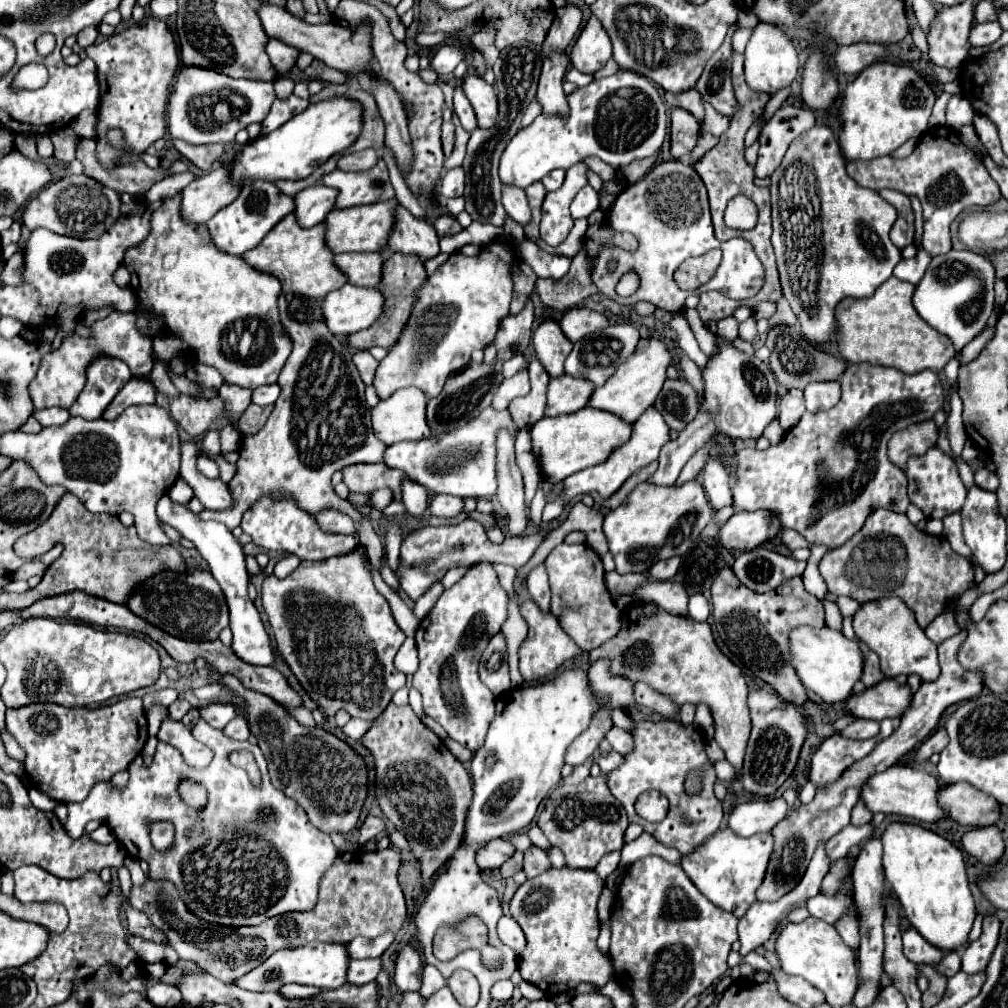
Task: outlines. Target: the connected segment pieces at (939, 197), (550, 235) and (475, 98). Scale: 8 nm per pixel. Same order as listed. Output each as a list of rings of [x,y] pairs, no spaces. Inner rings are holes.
[[[935,127],[927,131],[917,143],[915,151],[905,159],[879,157],[869,163],[855,161],[855,163],[847,163],[847,173],[861,187],[871,187],[875,191],[889,187],[919,197],[925,219],[921,245],[931,257],[951,251],[949,225],[959,215],[959,211],[967,207],[987,207],[1001,197],[999,187],[987,173],[983,161],[975,153],[971,153],[971,149],[963,145],[963,141],[959,141],[957,131],[953,131],[951,127]]]
[[[577,163],[575,167],[567,169],[565,183],[557,191],[547,193],[547,197],[543,201],[543,217],[539,223],[541,239],[547,245],[555,247],[555,245],[563,243],[565,237],[569,235],[569,231],[573,227],[569,205],[571,205],[573,197],[577,195],[577,191],[587,185],[585,171],[587,171],[587,167],[583,163]]]
[[[467,75],[461,83],[461,89],[465,91],[467,99],[471,101],[479,127],[491,127],[491,121],[497,119],[497,95],[489,83],[485,83],[483,77]]]

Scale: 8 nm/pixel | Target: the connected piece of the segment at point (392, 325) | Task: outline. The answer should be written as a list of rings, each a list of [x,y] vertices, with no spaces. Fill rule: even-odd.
[[[389,253],[385,263],[383,263],[383,273],[381,273],[381,285],[379,285],[379,291],[383,293],[385,297],[385,305],[383,305],[383,313],[379,315],[379,319],[375,321],[375,325],[371,325],[369,329],[363,329],[351,337],[347,337],[347,343],[355,349],[371,349],[373,345],[381,345],[385,349],[393,347],[409,319],[409,313],[411,313],[411,307],[415,303],[415,289],[419,285],[423,285],[427,279],[427,273],[425,273],[425,267],[423,267],[423,261],[421,257],[415,257],[415,255],[405,255],[405,253]]]

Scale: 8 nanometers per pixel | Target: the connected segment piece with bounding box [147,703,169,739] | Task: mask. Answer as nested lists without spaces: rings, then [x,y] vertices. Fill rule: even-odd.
[[[155,703],[155,705],[151,705],[151,707],[147,709],[147,723],[149,723],[149,737],[151,737],[151,739],[155,739],[161,721],[163,721],[163,717],[167,717],[167,715],[169,715],[169,709],[167,709],[165,705],[159,705],[159,703]]]

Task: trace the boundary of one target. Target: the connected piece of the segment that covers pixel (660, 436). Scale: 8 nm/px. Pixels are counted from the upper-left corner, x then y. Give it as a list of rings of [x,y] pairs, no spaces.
[[[649,407],[635,423],[631,423],[631,437],[619,445],[619,449],[615,449],[615,453],[611,453],[611,457],[607,457],[607,461],[595,465],[595,467],[589,467],[589,469],[583,469],[583,471],[577,471],[573,473],[571,477],[567,477],[561,485],[561,489],[557,491],[559,495],[563,495],[563,503],[569,505],[573,499],[577,499],[579,495],[583,493],[589,493],[589,491],[597,491],[601,493],[603,497],[609,497],[613,495],[623,483],[627,477],[631,477],[637,469],[653,463],[657,457],[659,457],[659,451],[661,447],[669,441],[669,427],[667,423],[663,421],[663,415],[655,409],[655,407]]]

